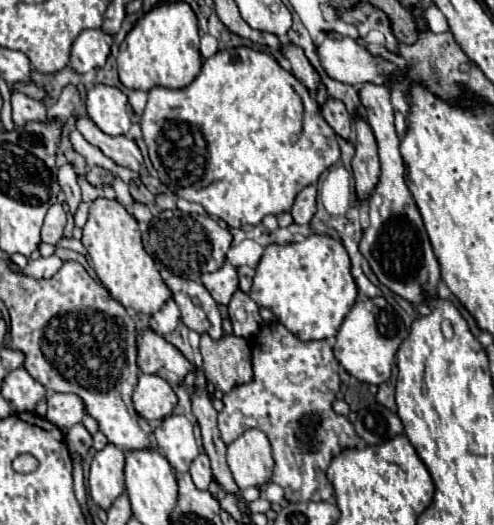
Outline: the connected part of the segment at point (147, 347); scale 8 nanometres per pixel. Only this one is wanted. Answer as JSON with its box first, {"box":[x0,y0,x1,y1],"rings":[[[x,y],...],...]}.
{"box":[138,329,192,389],"rings":[[[152,329],[144,331],[142,343],[138,345],[138,367],[144,373],[158,373],[172,389],[178,389],[186,373],[192,369],[188,359]]]}

